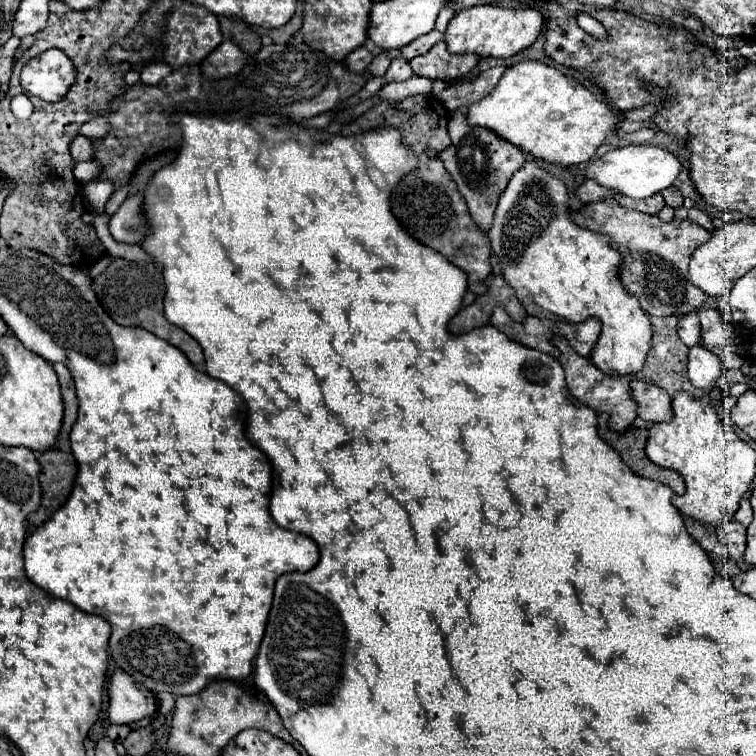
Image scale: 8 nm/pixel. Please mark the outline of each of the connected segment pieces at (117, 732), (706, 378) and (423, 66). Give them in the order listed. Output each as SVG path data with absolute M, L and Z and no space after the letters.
M110 725L107 729L107 736L114 743L122 743L130 731L131 728L127 725Z
M704 346L690 348L688 352L688 376L698 390L714 390L724 374L724 362Z
M444 42L434 44L426 54L410 60L410 66L416 76L430 80L454 82L466 78L478 66L480 56L476 54L450 54Z

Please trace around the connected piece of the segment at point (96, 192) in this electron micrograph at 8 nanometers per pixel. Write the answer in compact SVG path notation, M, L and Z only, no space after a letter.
M88 182L84 184L84 200L90 206L90 212L94 216L100 216L104 212L104 204L112 196L112 184L110 182Z

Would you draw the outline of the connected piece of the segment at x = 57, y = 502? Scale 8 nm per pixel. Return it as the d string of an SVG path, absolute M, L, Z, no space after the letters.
M46 450L40 458L40 486L42 486L42 504L36 512L32 512L28 516L28 526L36 528L42 522L46 522L54 510L58 510L74 484L76 478L76 460L70 452L62 452L62 450Z

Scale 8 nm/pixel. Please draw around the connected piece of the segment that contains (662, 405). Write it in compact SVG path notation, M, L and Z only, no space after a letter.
M644 380L630 382L632 396L638 400L638 416L648 422L668 422L672 420L670 394L656 384L648 384Z

